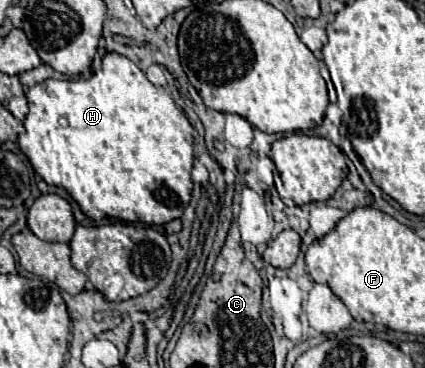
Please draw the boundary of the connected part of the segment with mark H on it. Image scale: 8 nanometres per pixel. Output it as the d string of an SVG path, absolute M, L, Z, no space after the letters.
M107 53L103 57L103 69L95 75L91 75L89 79L79 79L79 81L55 81L55 79L47 79L43 83L33 85L27 91L27 101L29 101L29 113L23 121L25 125L25 135L19 137L19 147L25 153L25 157L31 161L33 169L37 171L39 177L43 177L49 185L55 187L63 187L81 207L81 211L91 217L93 221L101 221L105 217L109 219L121 219L121 221L141 221L147 225L165 225L173 219L179 219L185 211L185 207L189 205L191 199L191 191L193 191L193 181L191 181L191 167L193 167L194 154L194 132L195 129L191 123L187 121L187 117L183 115L183 111L175 105L175 101L171 99L171 95L163 89L153 85L145 73L127 57L119 55L119 53Z

